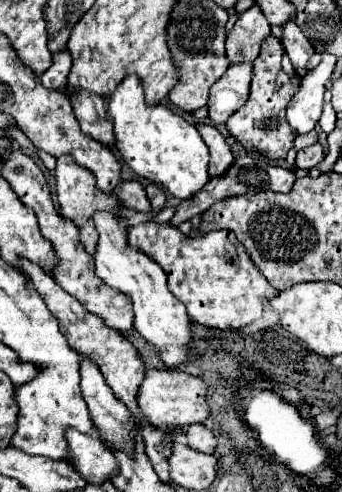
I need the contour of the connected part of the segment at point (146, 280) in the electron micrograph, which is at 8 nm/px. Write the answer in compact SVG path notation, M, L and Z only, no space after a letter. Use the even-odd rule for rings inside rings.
M96 213L94 215L98 229L98 247L94 253L96 275L112 289L118 289L132 297L134 305L134 325L136 331L158 351L166 369L186 365L194 359L194 345L190 333L190 317L186 307L170 293L166 285L166 273L162 267L146 257L144 253L132 249L126 239L126 225L122 219L114 219L112 213Z

